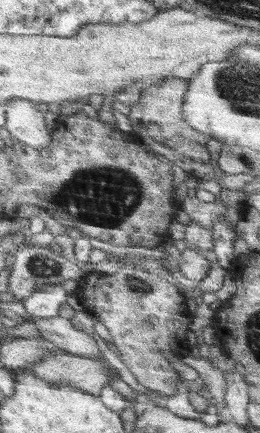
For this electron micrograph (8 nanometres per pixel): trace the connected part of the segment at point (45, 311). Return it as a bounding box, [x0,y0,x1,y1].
[23,284,71,319]

